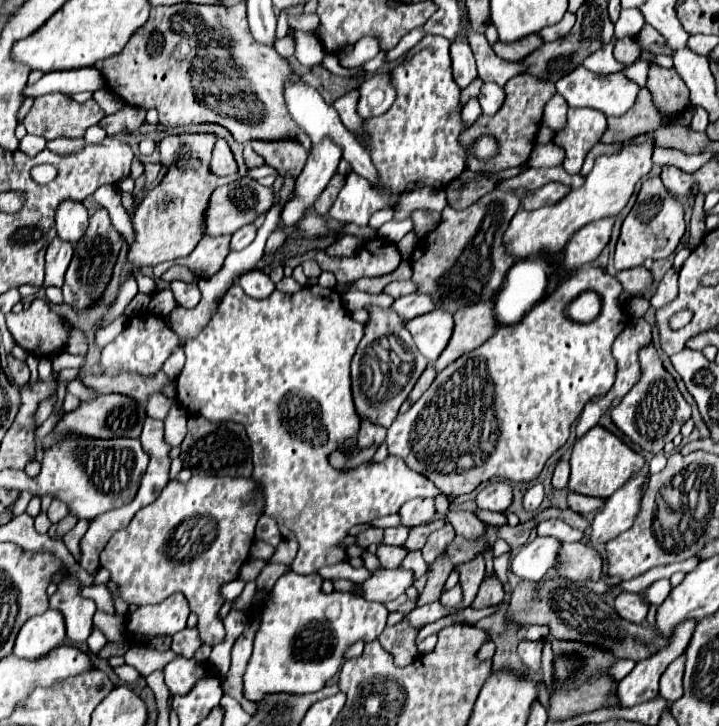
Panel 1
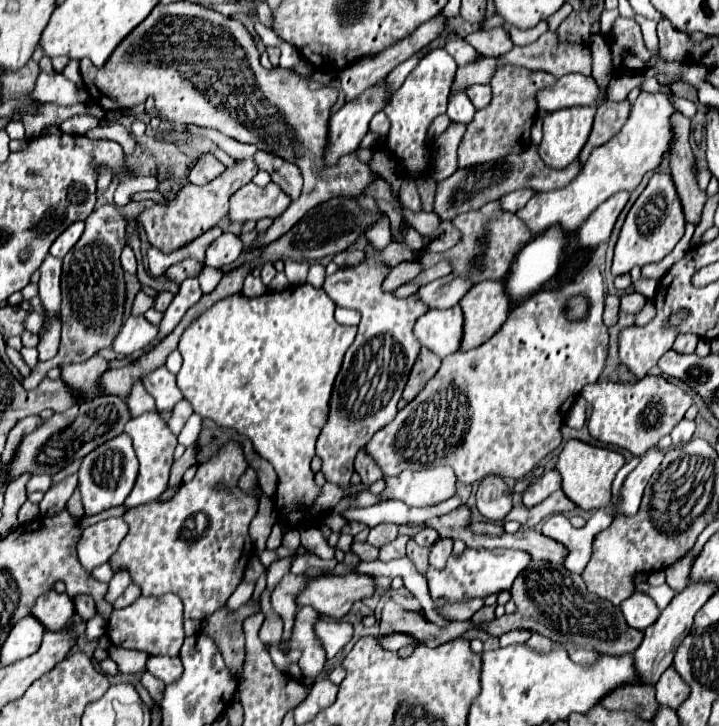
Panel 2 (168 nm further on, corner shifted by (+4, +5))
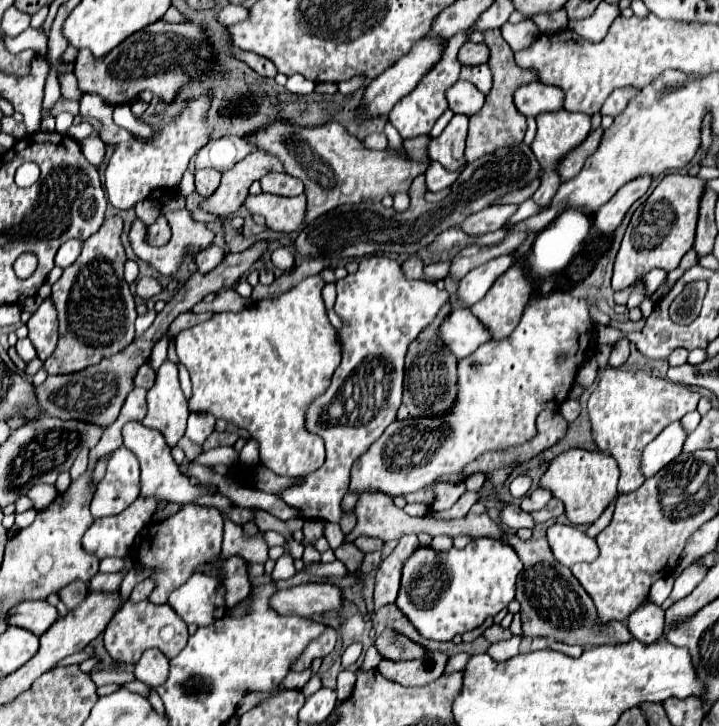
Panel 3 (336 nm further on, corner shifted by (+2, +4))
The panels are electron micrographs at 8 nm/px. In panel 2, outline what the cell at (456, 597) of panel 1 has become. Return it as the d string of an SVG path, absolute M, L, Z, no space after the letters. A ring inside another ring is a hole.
M437 540L433 546L431 546L431 552L429 552L429 564L437 570L445 568L445 562L447 558L451 556L453 552L453 540Z

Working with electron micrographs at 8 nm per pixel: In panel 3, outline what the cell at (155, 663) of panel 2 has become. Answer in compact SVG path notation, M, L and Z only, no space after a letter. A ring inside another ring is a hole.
M147 649L135 665L135 677L149 687L159 687L169 677L169 659L159 649Z

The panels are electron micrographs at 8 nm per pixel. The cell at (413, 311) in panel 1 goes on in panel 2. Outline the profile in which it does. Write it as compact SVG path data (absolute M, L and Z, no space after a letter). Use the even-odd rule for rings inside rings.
M445 276L431 284L421 286L421 290L417 294L431 308L453 308L459 304L459 300L465 296L465 292L469 292L471 286L473 286L471 280L465 280L459 276Z

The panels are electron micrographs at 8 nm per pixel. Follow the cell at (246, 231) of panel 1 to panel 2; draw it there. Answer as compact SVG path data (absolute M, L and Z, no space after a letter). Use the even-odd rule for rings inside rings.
M221 234L205 252L205 266L211 268L223 268L229 266L231 262L235 262L239 258L239 254L243 252L243 244L239 240L239 236L235 234Z

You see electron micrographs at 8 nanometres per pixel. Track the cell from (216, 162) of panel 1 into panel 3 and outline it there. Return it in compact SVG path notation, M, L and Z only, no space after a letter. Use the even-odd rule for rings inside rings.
M201 169L195 173L195 187L197 193L201 193L203 197L209 195L213 189L217 189L219 181L221 181L221 173L217 169Z

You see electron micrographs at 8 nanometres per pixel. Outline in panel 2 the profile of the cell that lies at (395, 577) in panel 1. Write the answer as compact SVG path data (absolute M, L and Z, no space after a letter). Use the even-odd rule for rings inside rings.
M345 574L345 576L317 576L307 582L307 586L297 594L297 606L311 606L317 614L329 618L343 618L351 604L357 600L371 598L375 584L369 576L359 574Z

